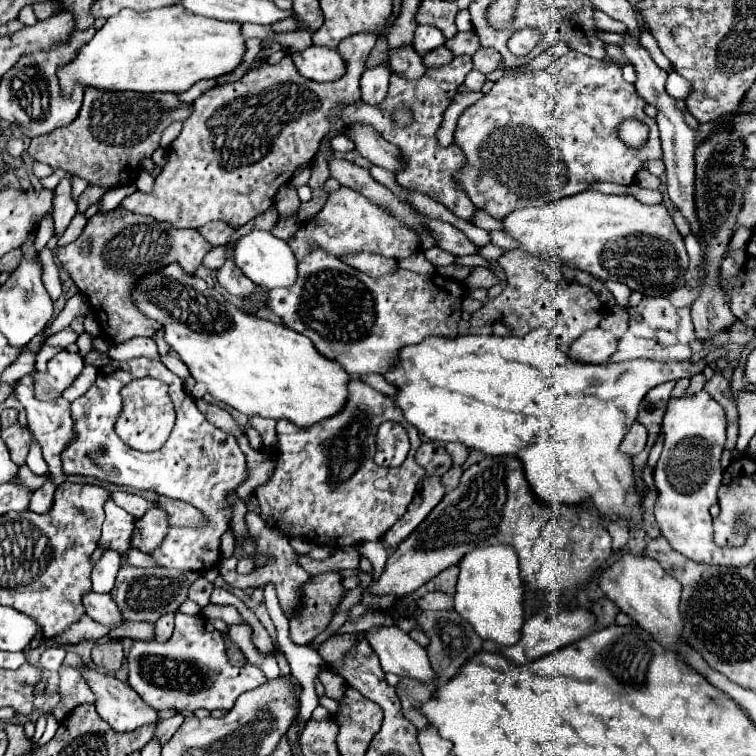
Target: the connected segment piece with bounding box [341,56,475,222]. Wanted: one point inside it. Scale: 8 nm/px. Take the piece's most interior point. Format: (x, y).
(426, 166)

